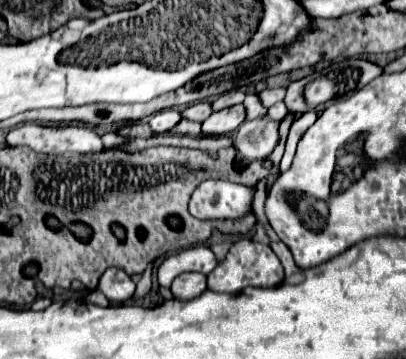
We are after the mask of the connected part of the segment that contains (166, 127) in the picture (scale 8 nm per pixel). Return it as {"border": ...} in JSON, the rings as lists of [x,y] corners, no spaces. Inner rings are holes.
{"border":[[[168,109],[168,111],[160,111],[154,115],[154,119],[150,121],[150,129],[154,135],[162,135],[162,133],[168,133],[172,131],[172,127],[182,119],[180,111],[176,109]]]}

